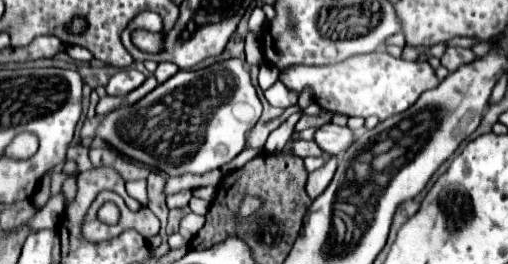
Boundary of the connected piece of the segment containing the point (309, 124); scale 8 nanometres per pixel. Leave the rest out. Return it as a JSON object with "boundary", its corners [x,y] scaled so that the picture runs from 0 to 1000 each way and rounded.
{"boundary":[[[638,417],[630,424],[630,439],[594,439],[591,462],[583,470],[579,500],[594,500],[594,492],[602,492],[602,485],[630,485],[634,470],[650,462],[650,447],[654,447],[654,432],[642,432]]]}

